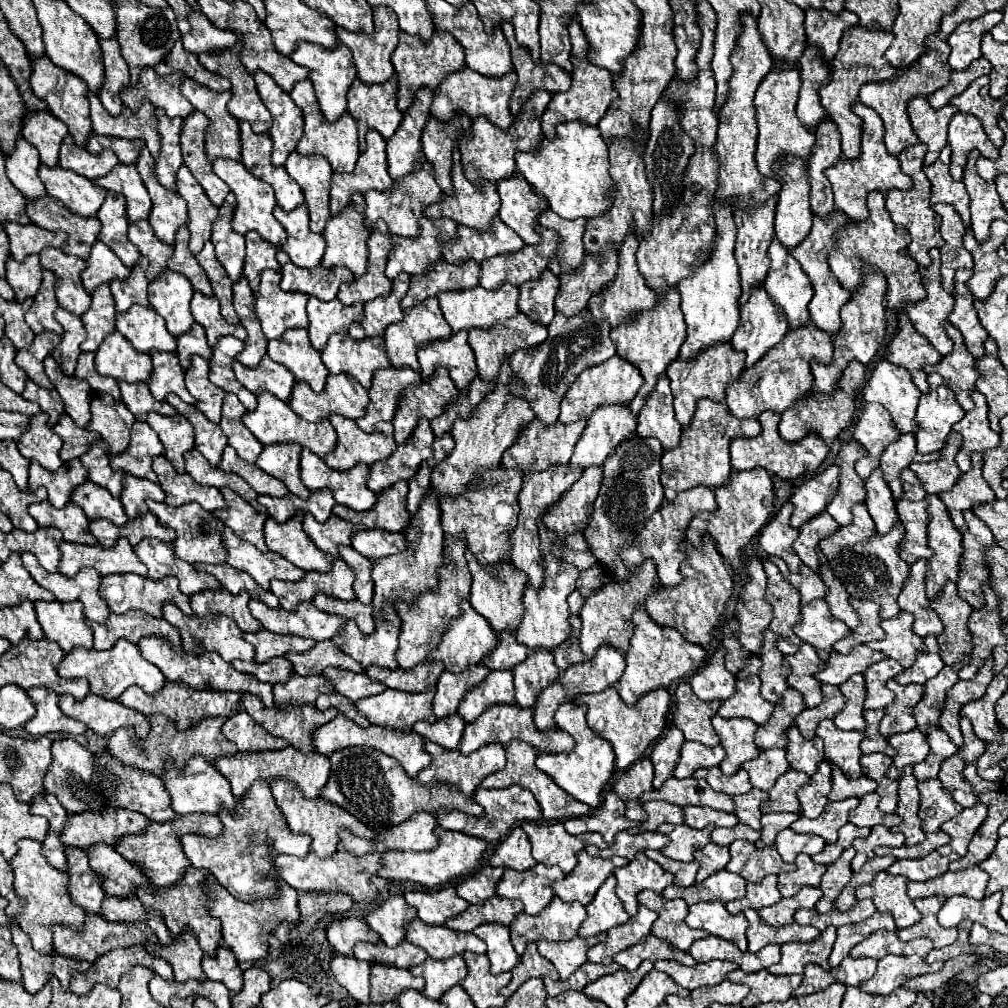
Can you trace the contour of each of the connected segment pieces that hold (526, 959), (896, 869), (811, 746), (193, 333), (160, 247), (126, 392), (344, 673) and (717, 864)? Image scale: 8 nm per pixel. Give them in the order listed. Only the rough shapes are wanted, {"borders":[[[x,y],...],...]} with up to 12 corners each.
{"borders":[[[530,942],[512,980],[500,994],[508,998],[526,980],[558,978],[552,962],[538,954]],[[930,852],[916,860],[896,860],[892,876],[930,880],[944,874],[958,854]],[[796,726],[786,730],[790,766],[814,774],[824,760],[822,738],[806,740]],[[198,322],[176,336],[180,366],[190,366],[190,354],[210,360],[212,348]],[[148,220],[130,224],[128,238],[150,260],[146,278],[166,266],[172,246],[156,238]],[[118,382],[126,408],[136,420],[148,412],[176,414],[168,402],[158,402],[144,382]],[[328,666],[326,678],[354,702],[386,690],[386,684]],[[706,844],[694,852],[700,870],[696,882],[730,862],[726,846]]]}

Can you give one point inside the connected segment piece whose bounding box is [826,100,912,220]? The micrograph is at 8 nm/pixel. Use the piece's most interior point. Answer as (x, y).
(875, 169)

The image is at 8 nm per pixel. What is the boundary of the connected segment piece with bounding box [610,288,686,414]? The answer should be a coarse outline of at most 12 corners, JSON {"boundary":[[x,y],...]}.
{"boundary":[[678,290],[612,328],[616,354],[638,366],[638,414],[686,340]]}

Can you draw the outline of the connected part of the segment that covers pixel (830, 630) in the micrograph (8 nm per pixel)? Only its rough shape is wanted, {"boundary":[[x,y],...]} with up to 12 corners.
{"boundary":[[822,598],[802,606],[794,632],[822,660],[850,634]]}

